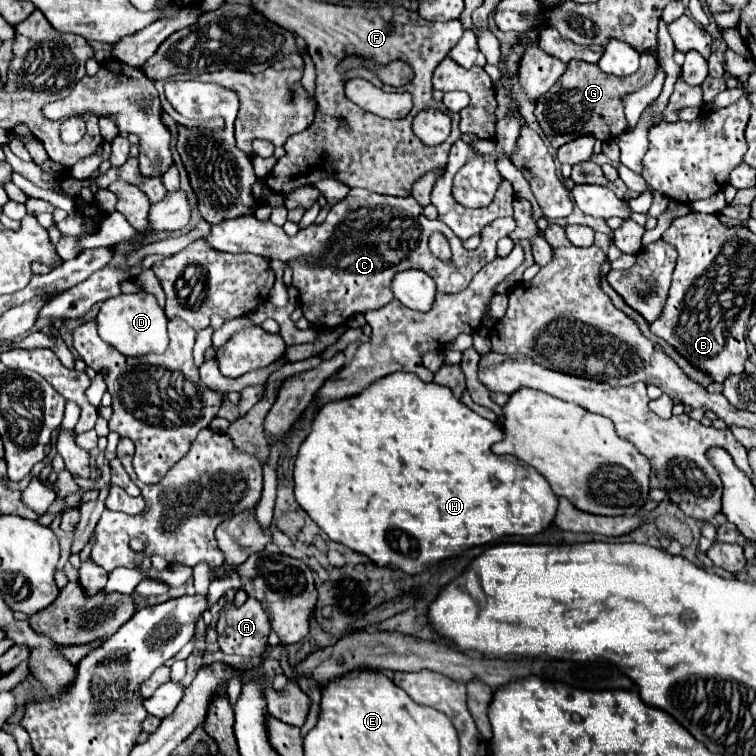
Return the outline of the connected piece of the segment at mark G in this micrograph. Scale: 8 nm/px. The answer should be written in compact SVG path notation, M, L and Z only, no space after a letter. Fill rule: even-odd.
M641 53L641 67L637 73L629 77L607 75L597 65L585 61L569 61L567 71L563 73L563 77L559 77L561 83L557 83L535 103L535 117L545 137L555 149L583 135L593 135L599 141L613 141L627 129L627 119L623 115L621 105L623 93L631 93L645 87L653 79L655 71L657 71L657 59L649 53Z

